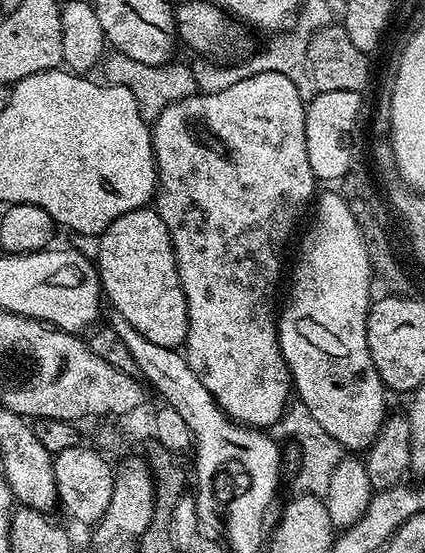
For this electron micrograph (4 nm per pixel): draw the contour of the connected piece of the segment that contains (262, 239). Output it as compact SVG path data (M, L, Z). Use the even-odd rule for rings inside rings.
M261 72L255 76L255 87L263 99L265 121L265 125L255 125L255 141L241 143L239 157L221 161L221 171L158 171L153 207L161 221L165 221L165 229L169 229L179 280L187 298L187 363L234 422L252 429L271 429L287 410L293 395L291 373L279 347L275 307L279 258L283 255L283 242L294 233L299 218L308 214L316 198L317 180L313 165L309 165L309 149L305 149L307 109L297 85L281 73Z

